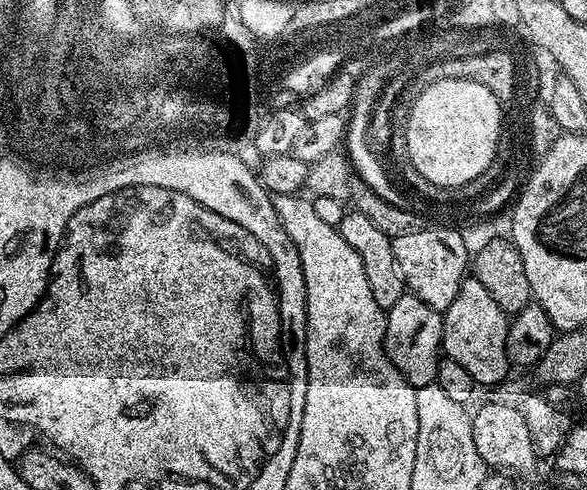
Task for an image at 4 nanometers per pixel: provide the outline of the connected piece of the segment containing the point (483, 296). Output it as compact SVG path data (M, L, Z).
M473 277L464 279L461 289L457 289L457 297L453 297L453 305L442 312L443 345L442 354L448 359L462 365L469 377L473 377L476 385L483 383L491 387L499 383L507 375L507 324L509 316L489 297L489 289L481 285Z

